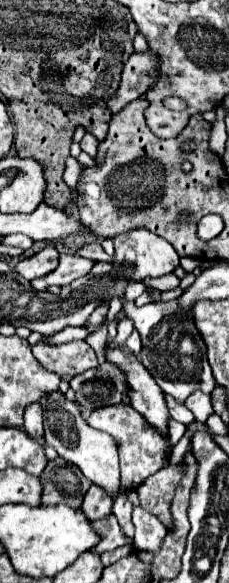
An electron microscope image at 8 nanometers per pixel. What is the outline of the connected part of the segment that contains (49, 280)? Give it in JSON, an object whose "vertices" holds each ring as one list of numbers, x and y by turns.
{"vertices":[[61,254,59,266,43,278,35,278,35,282,31,282,31,286,38,292,45,292,47,286,51,286,51,284,65,286,65,284,71,284,73,280,89,274,91,266,93,266,93,260,87,260,87,258,81,258,75,254]]}

